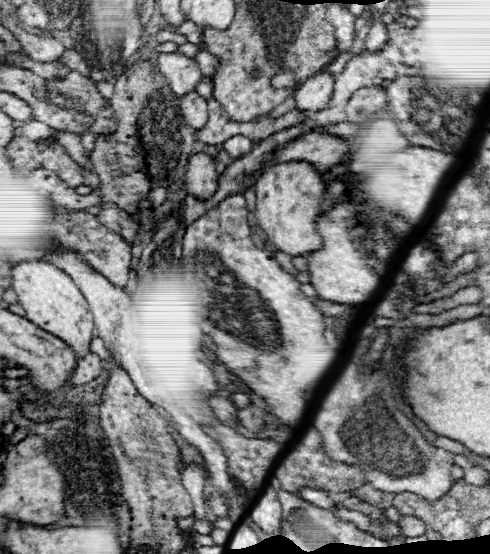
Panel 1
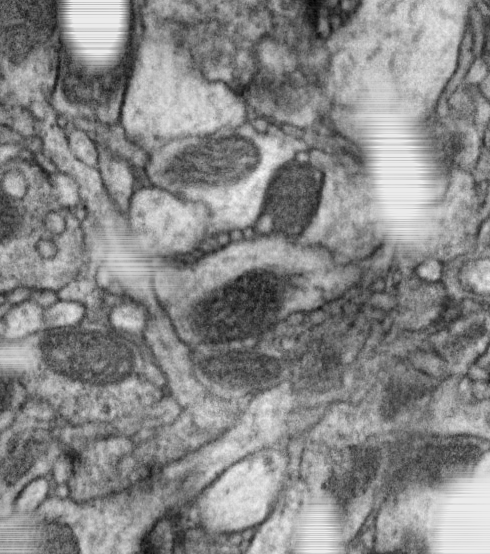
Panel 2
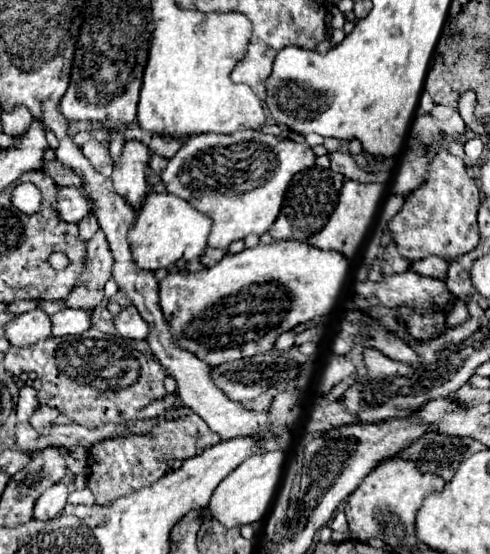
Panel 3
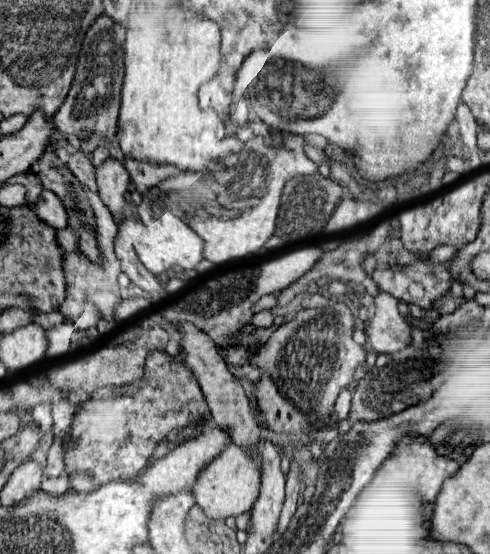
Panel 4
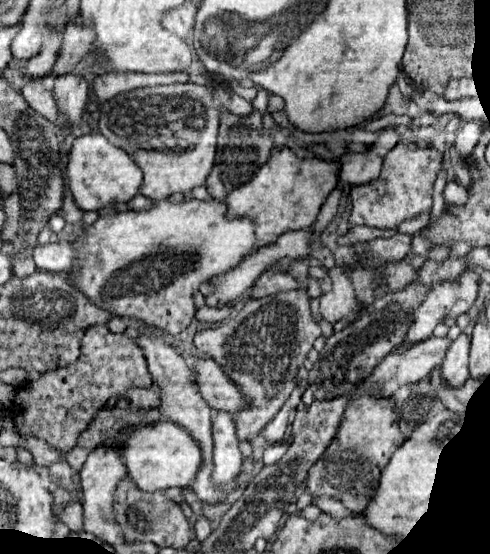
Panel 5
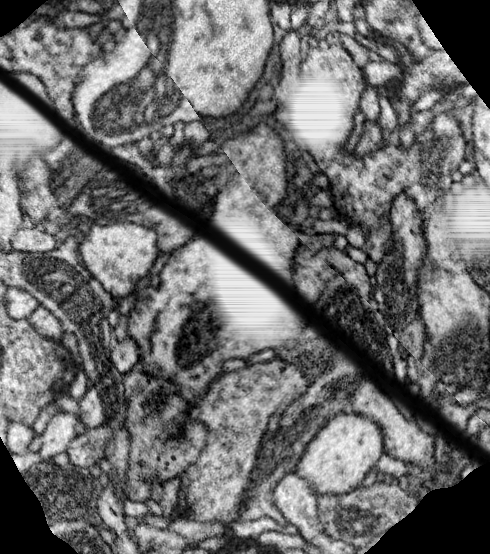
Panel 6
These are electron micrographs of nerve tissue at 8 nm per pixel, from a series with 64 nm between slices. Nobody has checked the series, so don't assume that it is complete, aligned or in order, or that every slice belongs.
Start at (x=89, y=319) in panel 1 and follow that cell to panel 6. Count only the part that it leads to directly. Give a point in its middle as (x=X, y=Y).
(x=342, y=454)

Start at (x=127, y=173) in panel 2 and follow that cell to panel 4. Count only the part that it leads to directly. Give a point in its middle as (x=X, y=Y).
(x=114, y=178)

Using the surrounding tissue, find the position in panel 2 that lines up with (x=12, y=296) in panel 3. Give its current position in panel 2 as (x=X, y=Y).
(x=1, y=287)

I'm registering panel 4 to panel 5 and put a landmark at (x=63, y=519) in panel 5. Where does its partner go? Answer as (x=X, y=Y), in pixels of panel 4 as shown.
(x=121, y=553)

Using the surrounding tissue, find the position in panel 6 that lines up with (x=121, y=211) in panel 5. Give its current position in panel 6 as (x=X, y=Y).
(x=156, y=271)

